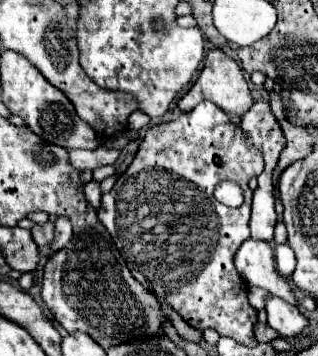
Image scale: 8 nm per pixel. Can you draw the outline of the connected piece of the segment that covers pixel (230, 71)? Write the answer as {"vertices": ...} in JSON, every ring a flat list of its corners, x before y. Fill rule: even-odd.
{"vertices":[[210,49,210,53,204,59,204,69,198,77,198,81,192,85,192,89,178,101,180,111,192,111,200,101,212,101,216,103,224,113,228,115,244,115,250,107,252,107,252,97,248,91,248,83,244,79,244,71,238,65,238,61,234,61,232,57,228,57,222,49]]}

